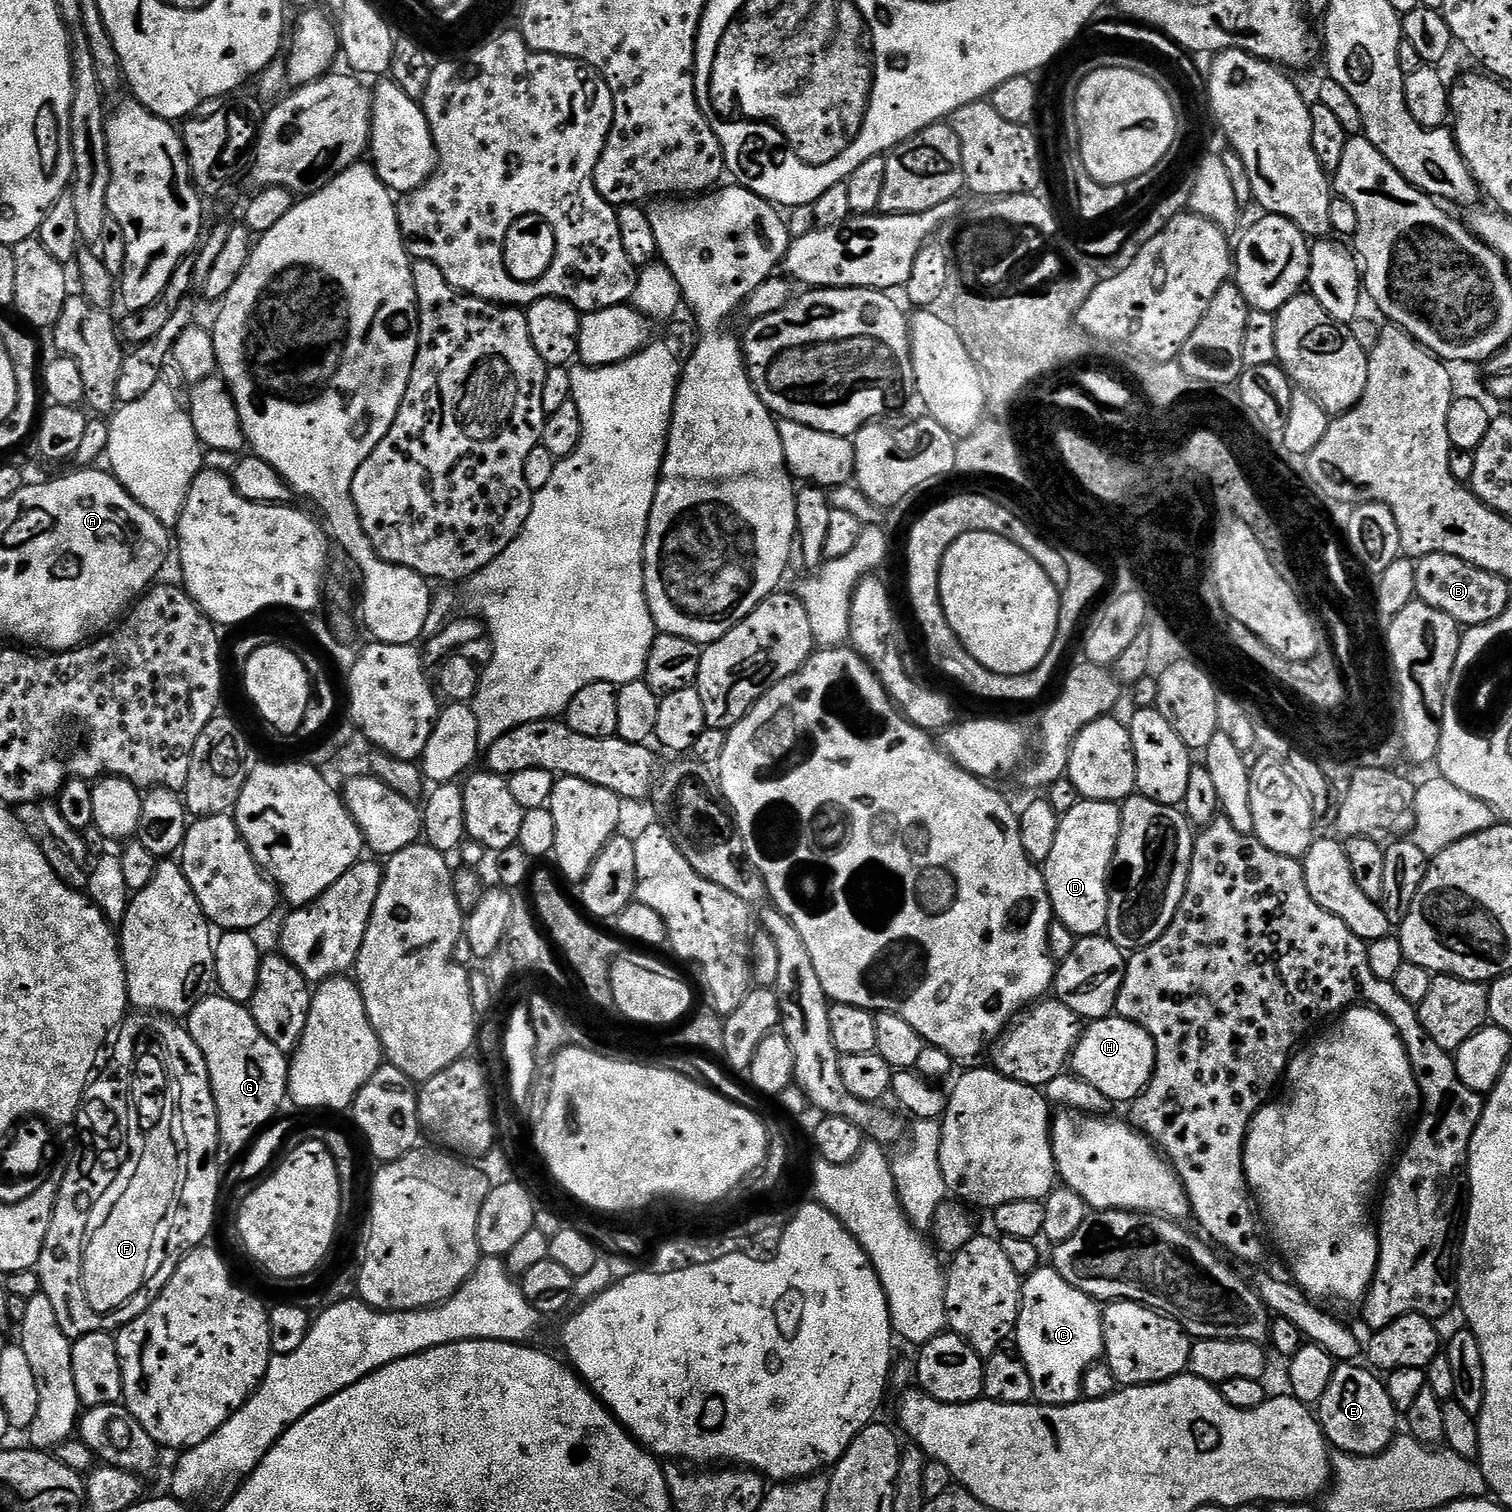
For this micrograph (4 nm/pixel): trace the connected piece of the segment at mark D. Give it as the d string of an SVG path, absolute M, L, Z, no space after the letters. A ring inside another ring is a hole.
M1085 800L1060 818L1058 834L1050 858L1042 866L1052 914L1077 938L1101 935L1108 927L1108 889L1112 859L1120 837L1119 803L1110 800Z

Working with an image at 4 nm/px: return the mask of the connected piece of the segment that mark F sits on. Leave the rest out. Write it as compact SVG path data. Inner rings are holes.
M136 1012L125 1017L124 1023L117 1029L106 1066L103 1065L99 1069L84 1092L82 1106L96 1106L99 1111L86 1112L82 1107L79 1110L77 1127L89 1126L91 1130L79 1133L80 1142L68 1160L68 1169L63 1169L60 1193L56 1196L50 1230L46 1234L46 1244L42 1246L42 1254L34 1269L40 1276L40 1291L46 1294L46 1298L50 1298L50 1303L54 1306L58 1326L62 1326L62 1330L70 1338L79 1338L95 1332L115 1333L134 1318L138 1318L155 1302L176 1267L180 1265L180 1261L193 1248L201 1247L207 1241L204 1239L212 1232L212 1223L216 1220L216 1203L221 1203L222 1200L222 1165L216 1159L216 1152L220 1149L218 1110L210 1086L210 1074L206 1070L206 1058L202 1050L198 1050L198 1042L185 1046L184 1064L180 1064L176 1048L168 1048L168 1044L184 1044L184 1035L187 1032L183 1023L163 1014Z

